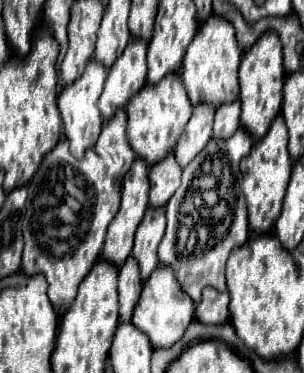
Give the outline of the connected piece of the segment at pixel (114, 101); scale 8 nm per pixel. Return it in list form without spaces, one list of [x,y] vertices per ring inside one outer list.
[[[129,39],[123,53],[109,67],[109,75],[99,97],[99,111],[105,119],[109,119],[117,107],[125,107],[125,103],[147,83],[147,49],[149,41]]]

